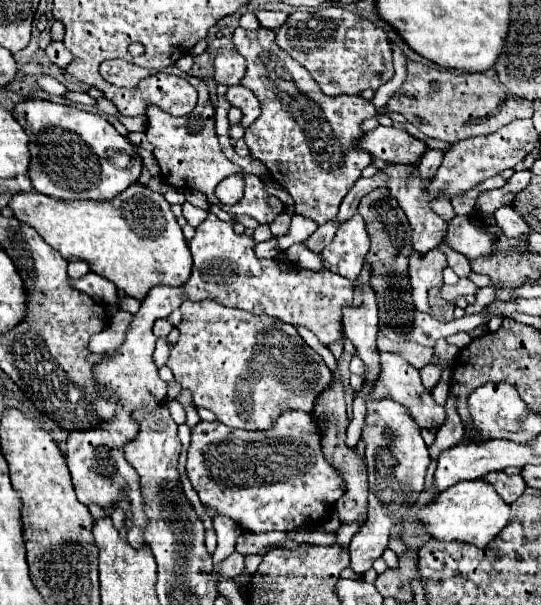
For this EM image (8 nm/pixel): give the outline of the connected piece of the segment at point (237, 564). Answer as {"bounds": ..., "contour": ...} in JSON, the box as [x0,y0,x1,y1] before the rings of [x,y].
{"bounds":[212,552,244,581],"contour":[[[232,552],[224,562],[220,562],[218,572],[212,572],[214,579],[219,581],[223,578],[236,578],[240,576],[240,572],[244,572],[244,556],[238,552]]]}

